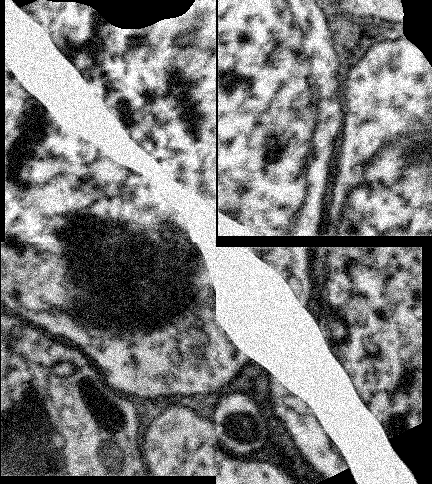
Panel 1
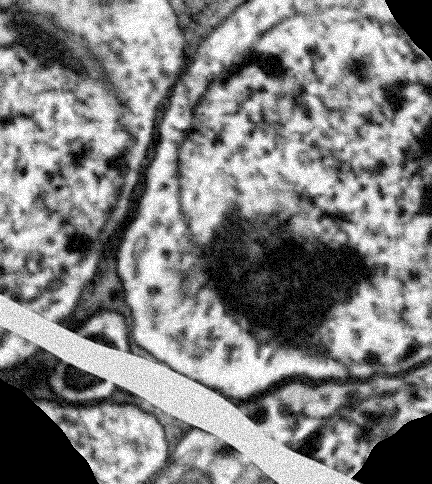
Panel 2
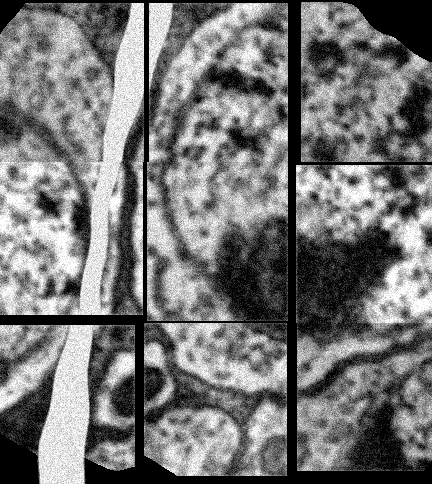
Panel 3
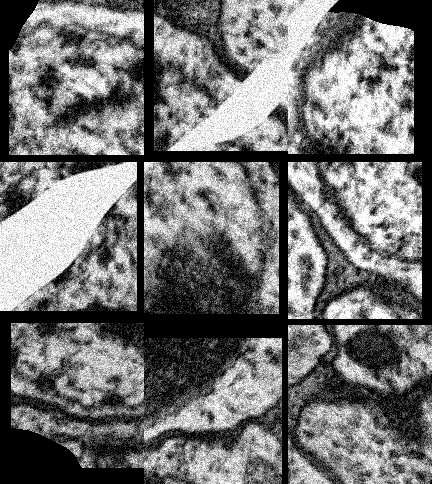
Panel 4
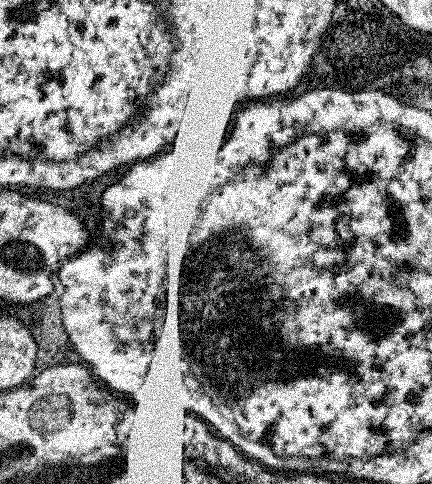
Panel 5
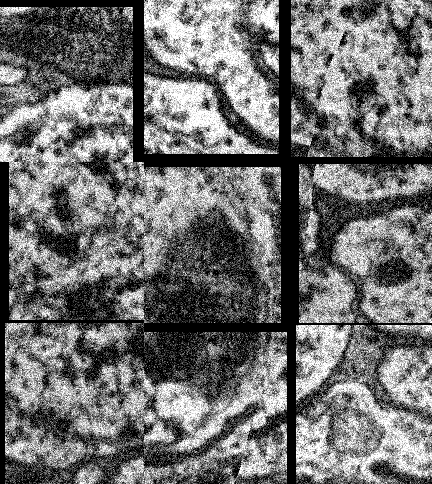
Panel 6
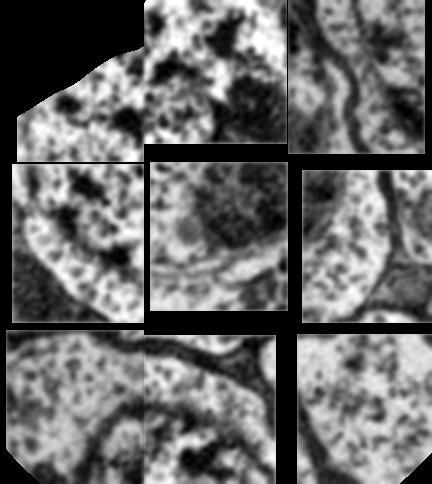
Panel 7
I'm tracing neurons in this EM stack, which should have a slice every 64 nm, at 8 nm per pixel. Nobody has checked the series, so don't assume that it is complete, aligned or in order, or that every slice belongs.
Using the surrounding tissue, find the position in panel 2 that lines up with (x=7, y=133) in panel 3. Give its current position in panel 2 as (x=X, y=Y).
(x=65, y=68)

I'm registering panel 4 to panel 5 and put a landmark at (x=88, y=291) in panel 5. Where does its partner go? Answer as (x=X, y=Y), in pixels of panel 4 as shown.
(x=299, y=349)

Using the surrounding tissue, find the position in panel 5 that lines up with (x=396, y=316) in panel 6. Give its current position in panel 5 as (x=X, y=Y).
(x=15, y=298)

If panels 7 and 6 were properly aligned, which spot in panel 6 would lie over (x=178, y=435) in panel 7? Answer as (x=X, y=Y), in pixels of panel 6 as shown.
(x=326, y=106)

